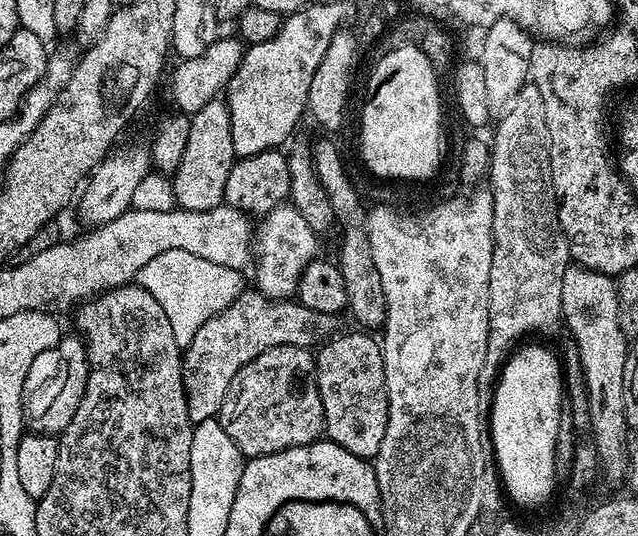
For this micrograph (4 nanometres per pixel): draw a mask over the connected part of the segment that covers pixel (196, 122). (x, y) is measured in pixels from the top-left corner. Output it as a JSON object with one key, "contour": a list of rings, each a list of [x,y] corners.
{"contour":[[[216,97],[190,116],[189,139],[181,163],[173,174],[176,204],[184,211],[213,209],[223,203],[225,181],[237,158],[233,149],[233,129],[229,125],[229,109],[222,98]]]}

